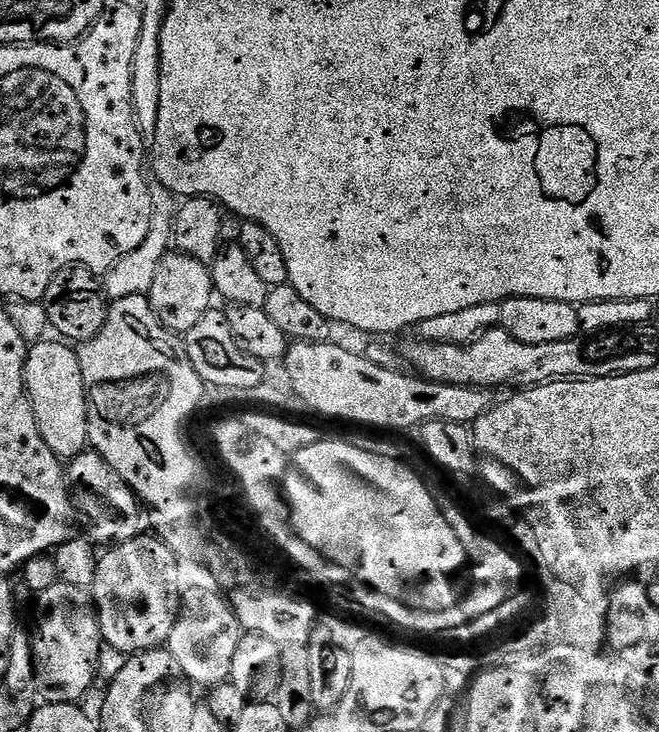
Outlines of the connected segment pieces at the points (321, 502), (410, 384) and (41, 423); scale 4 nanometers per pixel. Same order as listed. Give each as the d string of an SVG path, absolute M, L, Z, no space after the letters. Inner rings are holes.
M321 438L316 444L298 450L291 457L290 467L282 479L282 493L287 501L288 510L291 512L291 524L297 535L312 546L314 550L320 551L326 559L332 560L338 566L345 567L361 583L368 584L374 590L389 595L390 598L397 599L398 602L402 602L408 607L430 611L446 610L447 607L454 606L458 601L458 593L456 594L455 588L456 580L452 575L455 572L462 571L463 573L465 571L466 565L469 563L467 554L464 553L462 542L454 534L453 527L444 520L443 512L433 496L433 489L428 489L406 465L399 464L398 461L399 459L390 456L370 453L359 443L347 444L344 440L327 440L327 438Z
M296 342L283 358L282 367L288 375L288 384L305 409L313 408L324 416L337 416L340 420L353 420L356 424L373 424L376 428L416 430L431 420L471 426L494 403L493 393L487 388L439 384L436 380L426 380L416 374L407 376L396 368L375 365L359 351L351 352L340 344L332 343Z
M44 338L39 343L33 343L28 349L28 361L24 367L26 390L34 406L34 418L38 418L38 430L42 438L46 438L46 446L50 446L50 450L54 450L54 454L60 457L61 461L70 462L89 447L88 387L84 385L77 349L59 339L56 339L57 341L50 339Z

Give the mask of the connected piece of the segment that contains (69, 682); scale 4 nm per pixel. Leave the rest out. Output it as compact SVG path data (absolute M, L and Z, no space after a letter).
M55 584L39 593L40 617L32 638L36 685L41 701L50 704L74 704L97 683L96 667L102 637L96 605L87 591L69 584Z

